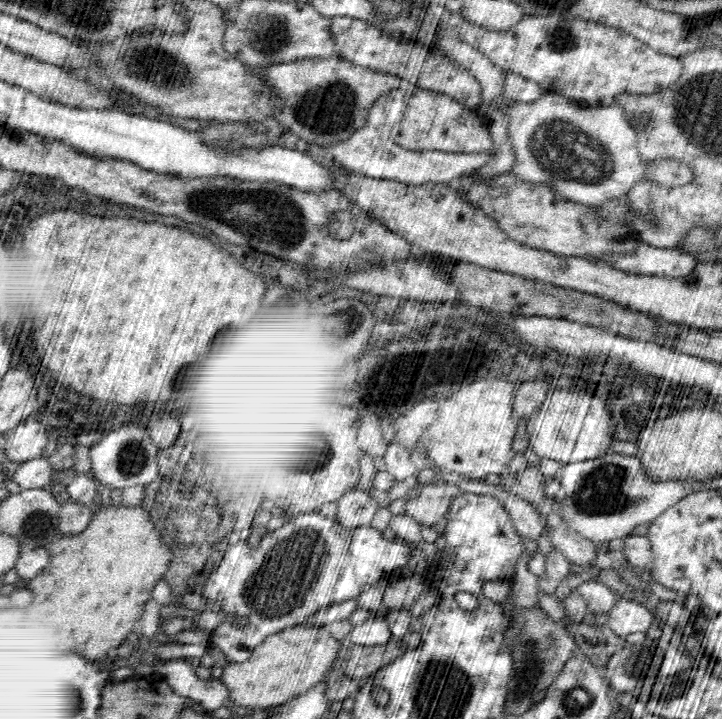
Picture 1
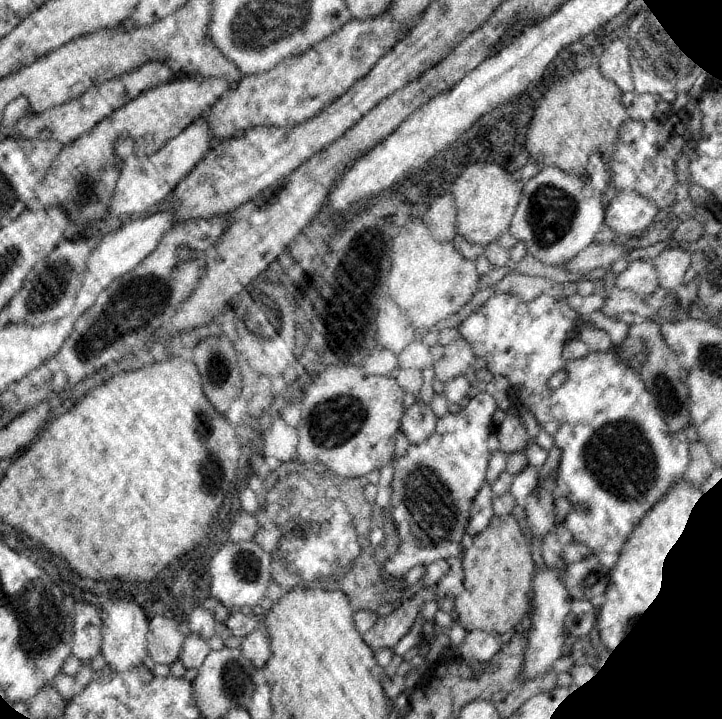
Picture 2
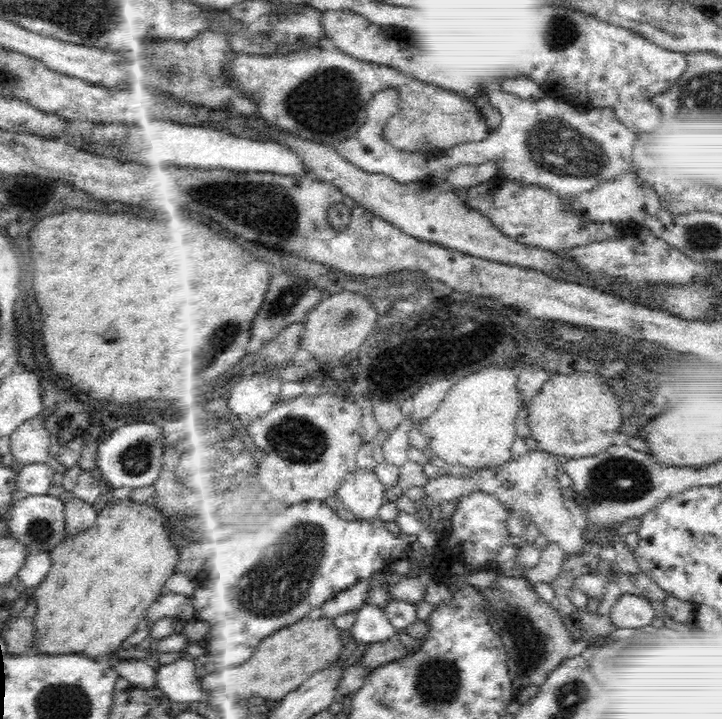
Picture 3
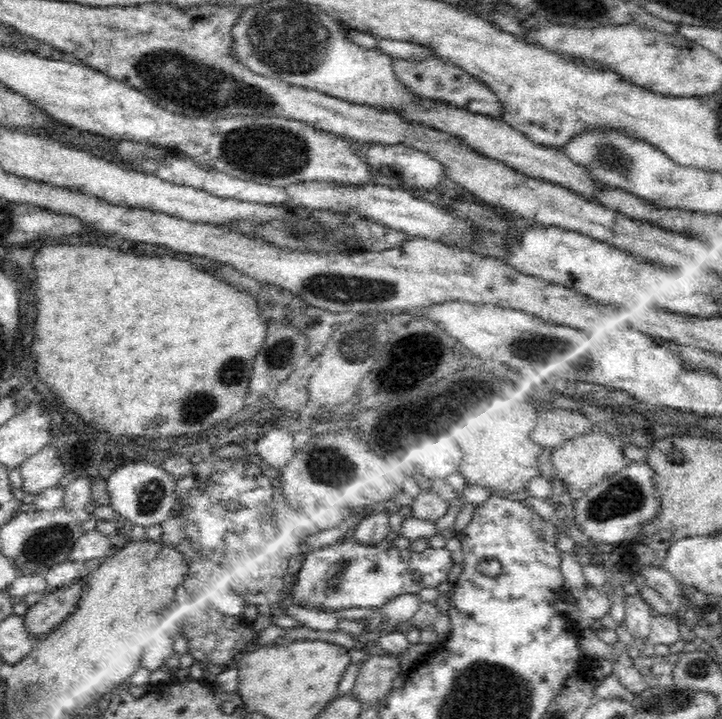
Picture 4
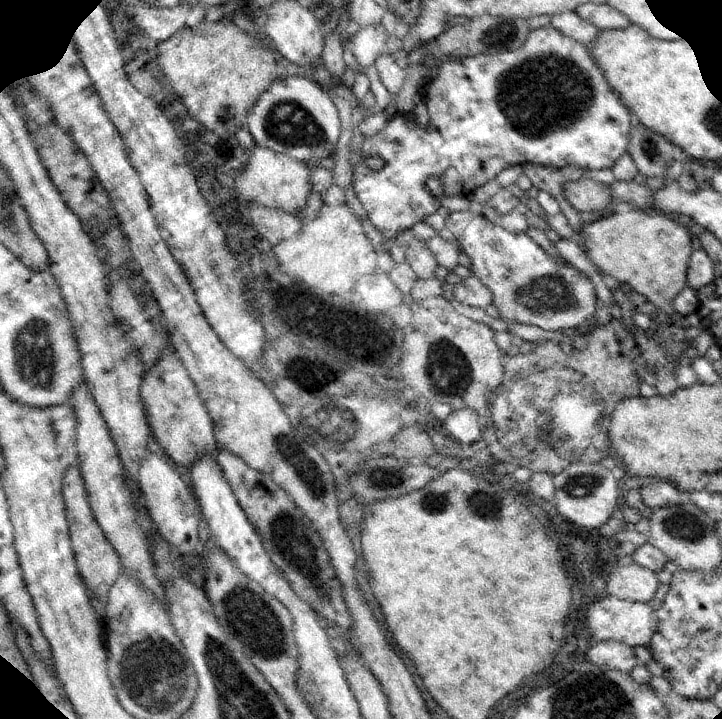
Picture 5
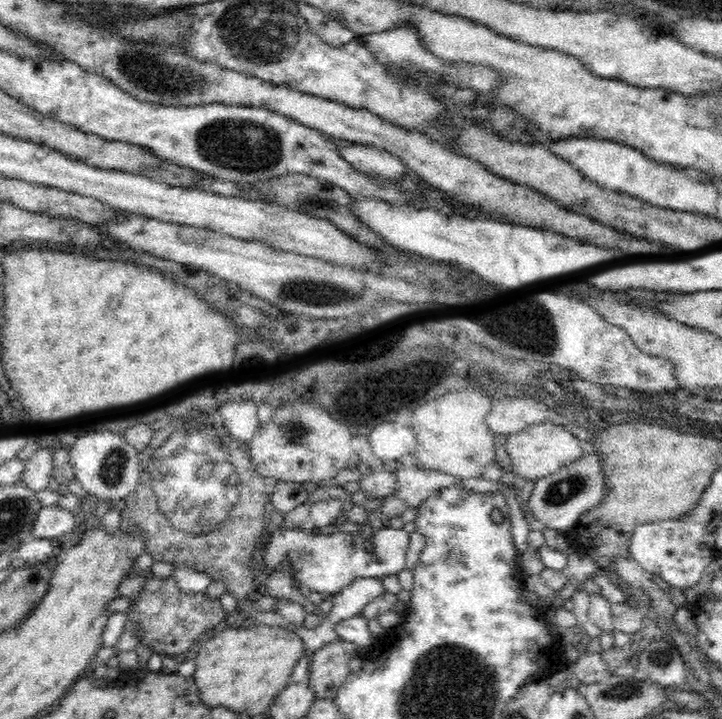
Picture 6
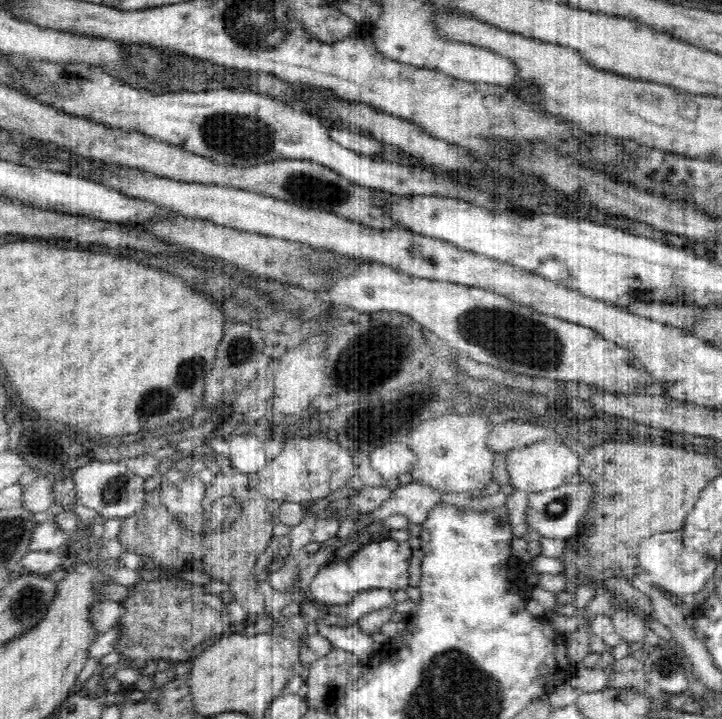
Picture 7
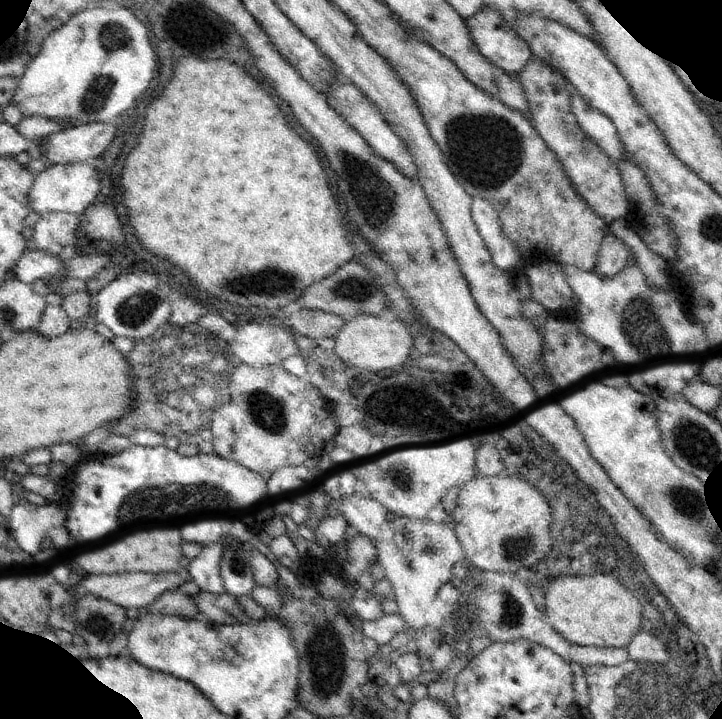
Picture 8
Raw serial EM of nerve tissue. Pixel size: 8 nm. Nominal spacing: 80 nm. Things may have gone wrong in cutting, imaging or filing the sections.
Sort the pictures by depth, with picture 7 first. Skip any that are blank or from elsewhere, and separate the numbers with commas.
7, 6, 4, 5, 2, 1, 3, 8

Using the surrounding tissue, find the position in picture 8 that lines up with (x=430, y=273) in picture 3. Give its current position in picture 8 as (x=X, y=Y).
(x=470, y=353)

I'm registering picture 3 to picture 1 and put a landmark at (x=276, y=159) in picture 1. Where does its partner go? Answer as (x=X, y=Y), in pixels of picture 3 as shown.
(x=275, y=153)

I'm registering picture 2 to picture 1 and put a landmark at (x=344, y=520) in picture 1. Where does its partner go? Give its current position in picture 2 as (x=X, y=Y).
(x=420, y=429)

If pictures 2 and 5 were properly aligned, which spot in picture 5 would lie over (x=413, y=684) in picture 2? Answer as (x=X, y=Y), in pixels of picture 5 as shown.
(x=720, y=348)

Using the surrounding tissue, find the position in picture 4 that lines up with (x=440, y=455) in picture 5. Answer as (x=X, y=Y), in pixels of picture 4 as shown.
(x=269, y=402)

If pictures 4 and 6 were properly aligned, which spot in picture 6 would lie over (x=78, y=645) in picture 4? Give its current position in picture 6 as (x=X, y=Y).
(x=48, y=627)

